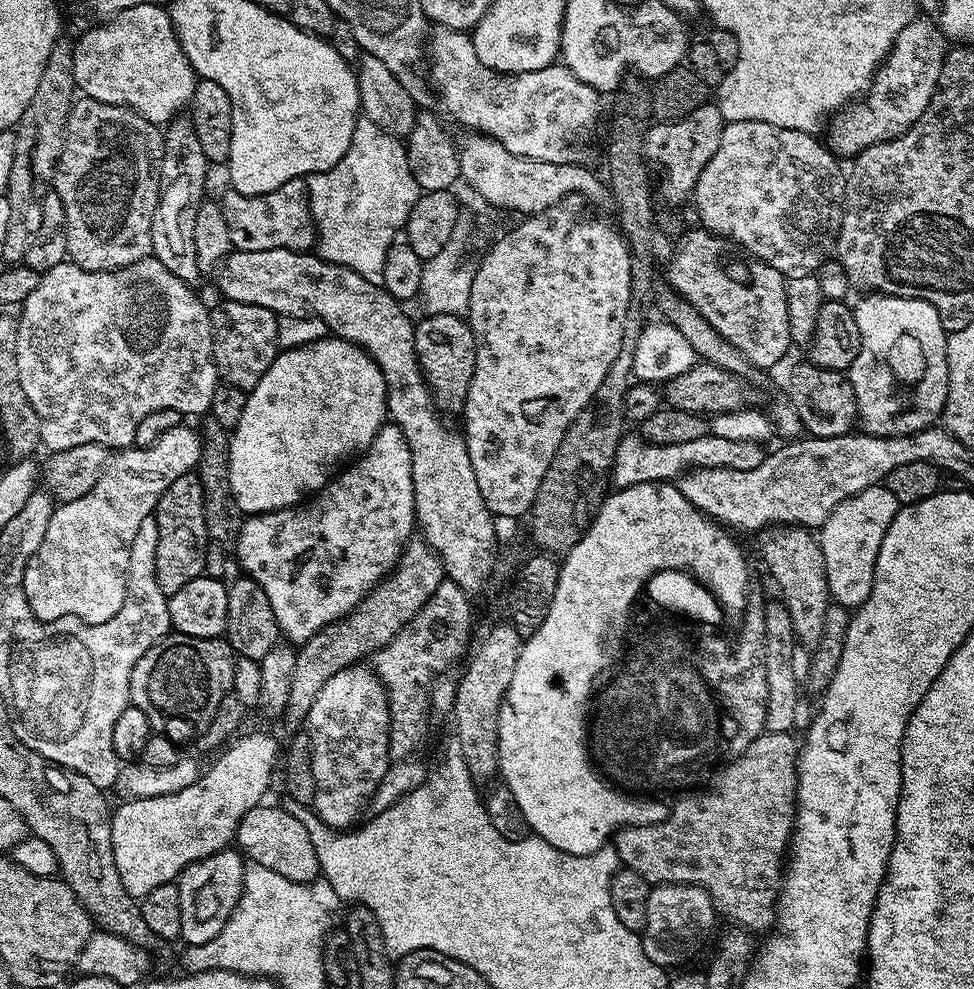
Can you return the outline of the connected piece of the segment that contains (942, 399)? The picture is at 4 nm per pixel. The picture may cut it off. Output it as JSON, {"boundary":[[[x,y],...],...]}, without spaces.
{"boundary":[[[881,292],[861,297],[854,304],[860,322],[860,353],[850,369],[859,427],[867,429],[869,436],[912,436],[924,428],[933,427],[941,419],[948,397],[949,333],[940,327],[938,310],[914,298],[883,296]]]}

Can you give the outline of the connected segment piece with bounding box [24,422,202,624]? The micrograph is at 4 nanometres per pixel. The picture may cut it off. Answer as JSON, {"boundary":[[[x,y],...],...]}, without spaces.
{"boundary":[[[183,422],[166,430],[145,448],[133,446],[117,451],[104,465],[98,482],[94,482],[88,494],[82,494],[82,498],[74,502],[63,502],[53,507],[50,524],[46,526],[46,538],[42,538],[42,546],[38,546],[24,571],[26,602],[30,602],[30,610],[39,620],[73,616],[84,624],[101,624],[122,610],[130,566],[130,545],[134,543],[134,534],[138,534],[138,526],[155,513],[156,504],[162,494],[166,494],[170,482],[182,478],[182,474],[193,471],[199,465],[202,436],[197,429],[195,432],[187,426]]]}

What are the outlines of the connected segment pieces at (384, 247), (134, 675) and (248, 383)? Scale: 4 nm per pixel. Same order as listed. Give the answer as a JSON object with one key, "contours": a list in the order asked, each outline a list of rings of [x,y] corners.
{"contours":[[[[357,119],[354,138],[350,138],[350,150],[342,154],[342,162],[325,172],[315,172],[307,177],[306,183],[312,222],[316,225],[315,251],[324,260],[362,274],[366,282],[382,285],[382,266],[386,262],[388,248],[397,243],[414,202],[422,194],[414,174],[410,174],[407,147],[397,137],[374,126],[374,122]]],[[[169,634],[157,644],[150,646],[130,674],[131,707],[142,710],[150,722],[153,733],[165,736],[178,746],[195,741],[196,737],[210,726],[218,702],[225,694],[233,691],[232,679],[236,669],[237,657],[227,639],[194,638]]],[[[221,299],[217,308],[211,309],[212,360],[216,364],[217,377],[230,386],[238,386],[243,392],[251,392],[254,386],[270,370],[278,355],[278,317],[266,306],[254,306],[246,302]]]]}

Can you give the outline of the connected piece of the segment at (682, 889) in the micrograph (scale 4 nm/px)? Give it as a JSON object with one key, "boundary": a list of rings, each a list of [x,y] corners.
{"boundary":[[[658,884],[649,887],[646,926],[642,933],[646,958],[666,970],[687,965],[684,963],[707,942],[716,920],[718,913],[712,899],[706,890],[694,884]]]}

